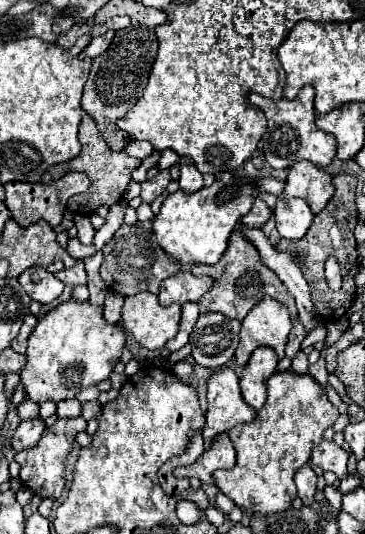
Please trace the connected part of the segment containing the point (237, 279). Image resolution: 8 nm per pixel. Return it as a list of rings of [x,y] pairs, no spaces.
[[[233,230],[231,232],[231,238],[229,238],[229,246],[227,250],[223,252],[221,260],[213,266],[205,266],[205,264],[197,264],[191,268],[193,274],[207,274],[215,280],[213,288],[199,300],[203,310],[207,312],[221,312],[229,318],[235,318],[235,316],[247,316],[247,312],[259,304],[265,296],[271,296],[275,300],[279,300],[281,304],[287,306],[287,310],[291,312],[293,316],[293,328],[286,344],[285,353],[288,357],[295,356],[295,352],[300,350],[300,344],[306,337],[304,326],[297,318],[297,308],[295,308],[295,302],[293,302],[293,296],[287,294],[285,286],[279,282],[279,278],[275,274],[271,274],[271,270],[261,264],[261,258],[259,258],[259,252],[255,252],[255,248],[245,240],[245,236],[239,232],[239,230]]]

